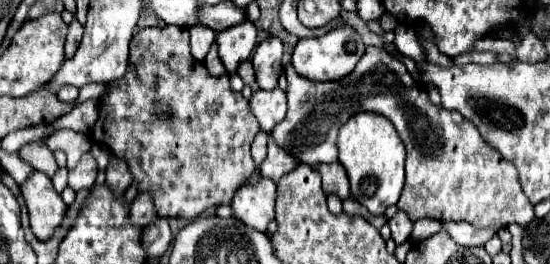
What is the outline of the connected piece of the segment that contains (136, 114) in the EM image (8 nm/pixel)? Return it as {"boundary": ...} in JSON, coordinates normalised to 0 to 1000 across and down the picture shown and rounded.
{"boundary":[[[298,95],[298,102],[262,102],[255,110],[240,155],[236,155],[236,216],[233,216],[233,254],[225,292],[218,292],[207,314],[193,322],[189,360],[182,367],[182,443],[171,473],[171,534],[193,549],[215,602],[229,610],[240,686],[247,693],[251,731],[269,731],[280,761],[280,784],[287,799],[291,822],[327,822],[327,830],[353,830],[360,822],[367,799],[382,792],[382,784],[396,784],[396,777],[411,777],[422,761],[425,723],[447,693],[447,678],[455,670],[455,655],[462,648],[462,610],[455,595],[455,542],[462,527],[462,511],[469,504],[469,458],[462,458],[462,436],[455,428],[455,390],[440,367],[440,352],[425,352],[418,337],[418,307],[415,284],[404,292],[385,292],[375,254],[356,231],[345,201],[345,170],[342,170],[342,110],[338,102],[320,102],[320,95]]]}

